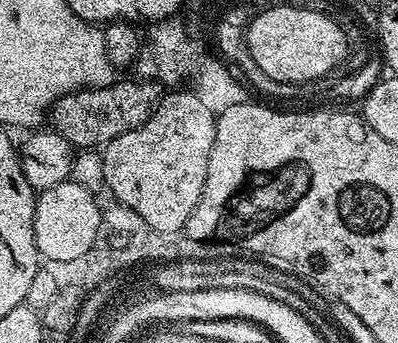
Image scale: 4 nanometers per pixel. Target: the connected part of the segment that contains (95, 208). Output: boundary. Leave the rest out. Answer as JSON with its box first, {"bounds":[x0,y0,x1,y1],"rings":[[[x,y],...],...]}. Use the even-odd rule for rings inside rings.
{"bounds":[33,180,102,258],"rings":[[[70,180],[42,191],[35,199],[33,232],[37,248],[46,251],[52,258],[73,258],[76,254],[82,254],[100,223],[102,209],[100,203],[95,202],[98,202],[96,195],[85,192],[81,184]]]}

